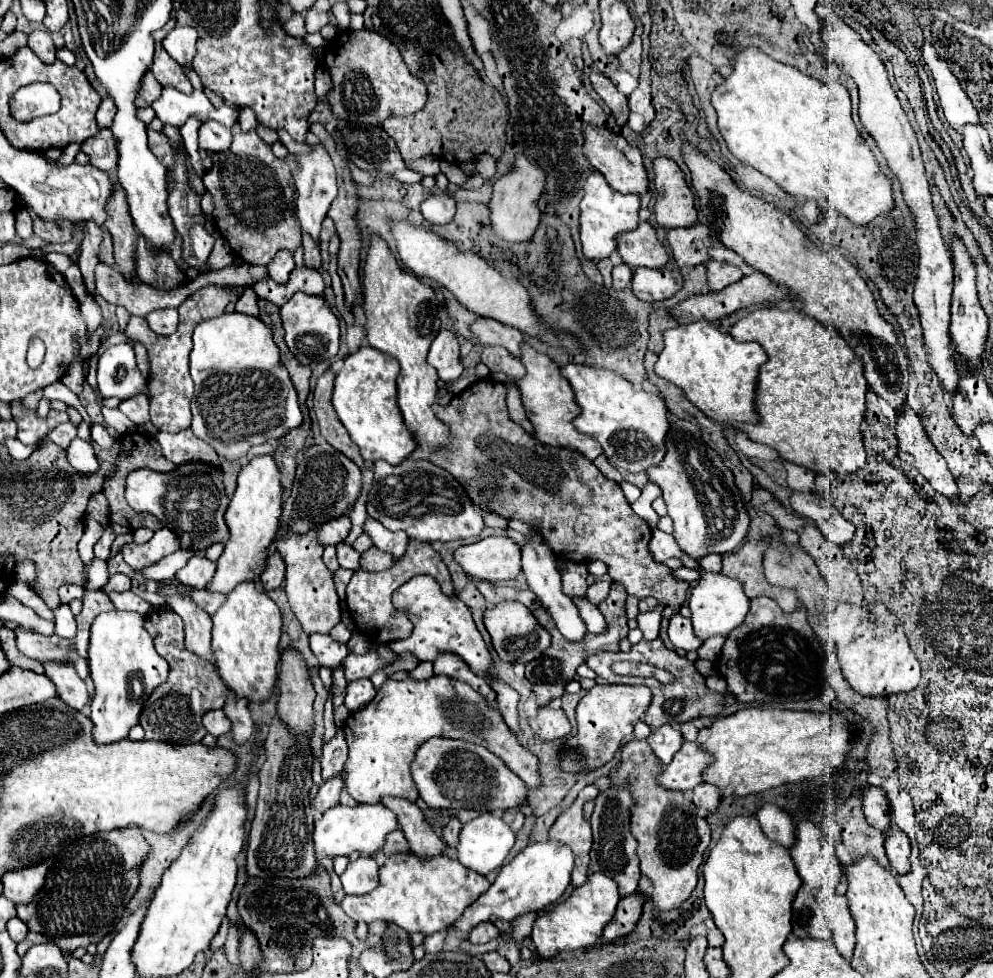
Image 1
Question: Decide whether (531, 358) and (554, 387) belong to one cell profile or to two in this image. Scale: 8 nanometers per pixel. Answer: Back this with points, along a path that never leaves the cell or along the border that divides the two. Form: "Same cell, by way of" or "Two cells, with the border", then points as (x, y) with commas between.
Same cell, by way of (538, 374)

